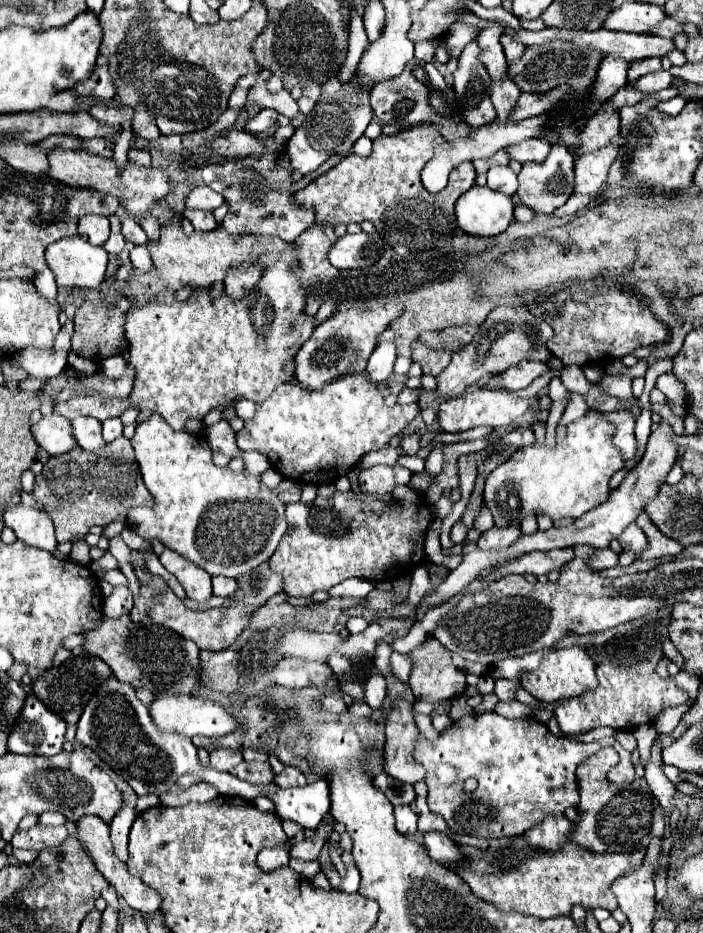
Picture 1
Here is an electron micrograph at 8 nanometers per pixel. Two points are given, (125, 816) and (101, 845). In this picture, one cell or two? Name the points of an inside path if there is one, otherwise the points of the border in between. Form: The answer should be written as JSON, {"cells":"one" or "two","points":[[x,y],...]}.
{"cells":"two","points":[[110,823],[110,839],[112,842],[112,847],[115,856],[118,856],[121,862],[126,863]]}

